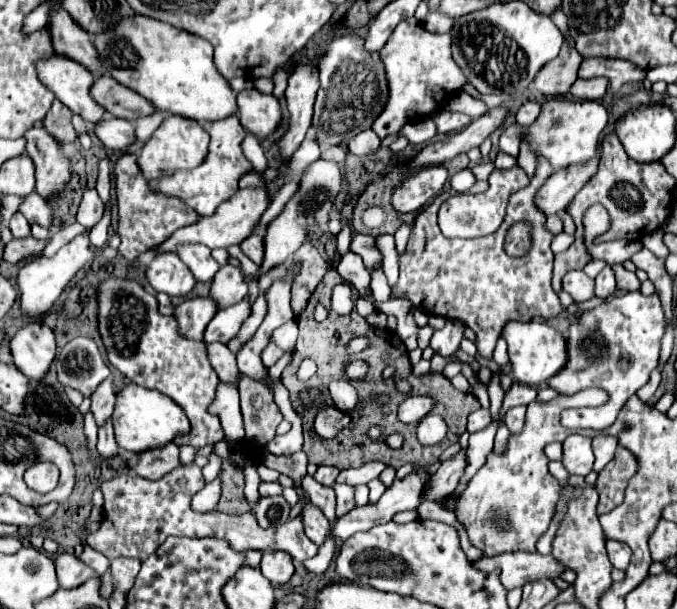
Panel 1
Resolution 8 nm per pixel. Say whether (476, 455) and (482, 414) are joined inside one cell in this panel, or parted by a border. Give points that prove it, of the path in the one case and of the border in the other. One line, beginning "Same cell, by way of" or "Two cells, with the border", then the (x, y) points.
Two cells, with the border (471, 434), (480, 431), (485, 427), (488, 427), (489, 423), (491, 423), (492, 420)

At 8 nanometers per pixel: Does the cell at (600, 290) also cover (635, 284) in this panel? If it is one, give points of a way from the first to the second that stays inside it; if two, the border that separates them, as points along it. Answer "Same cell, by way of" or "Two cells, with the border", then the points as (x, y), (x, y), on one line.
Two cells, with the border (612, 266), (616, 275), (616, 288), (618, 291)

